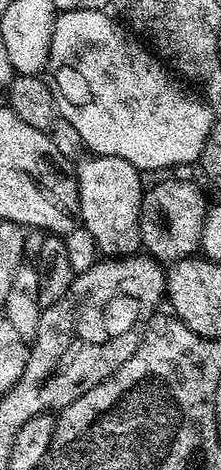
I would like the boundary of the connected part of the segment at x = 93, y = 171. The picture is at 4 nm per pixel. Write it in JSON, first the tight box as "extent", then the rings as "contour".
{"extent":[77,159,144,257],"contour":[[[120,159],[116,162],[116,166],[110,162],[102,162],[99,168],[94,164],[86,164],[77,177],[81,199],[87,205],[90,203],[90,208],[86,206],[81,209],[80,220],[92,234],[92,238],[96,238],[99,253],[103,257],[135,255],[141,247],[140,216],[144,214],[144,187],[142,188],[141,176],[143,175],[138,168]]]}

